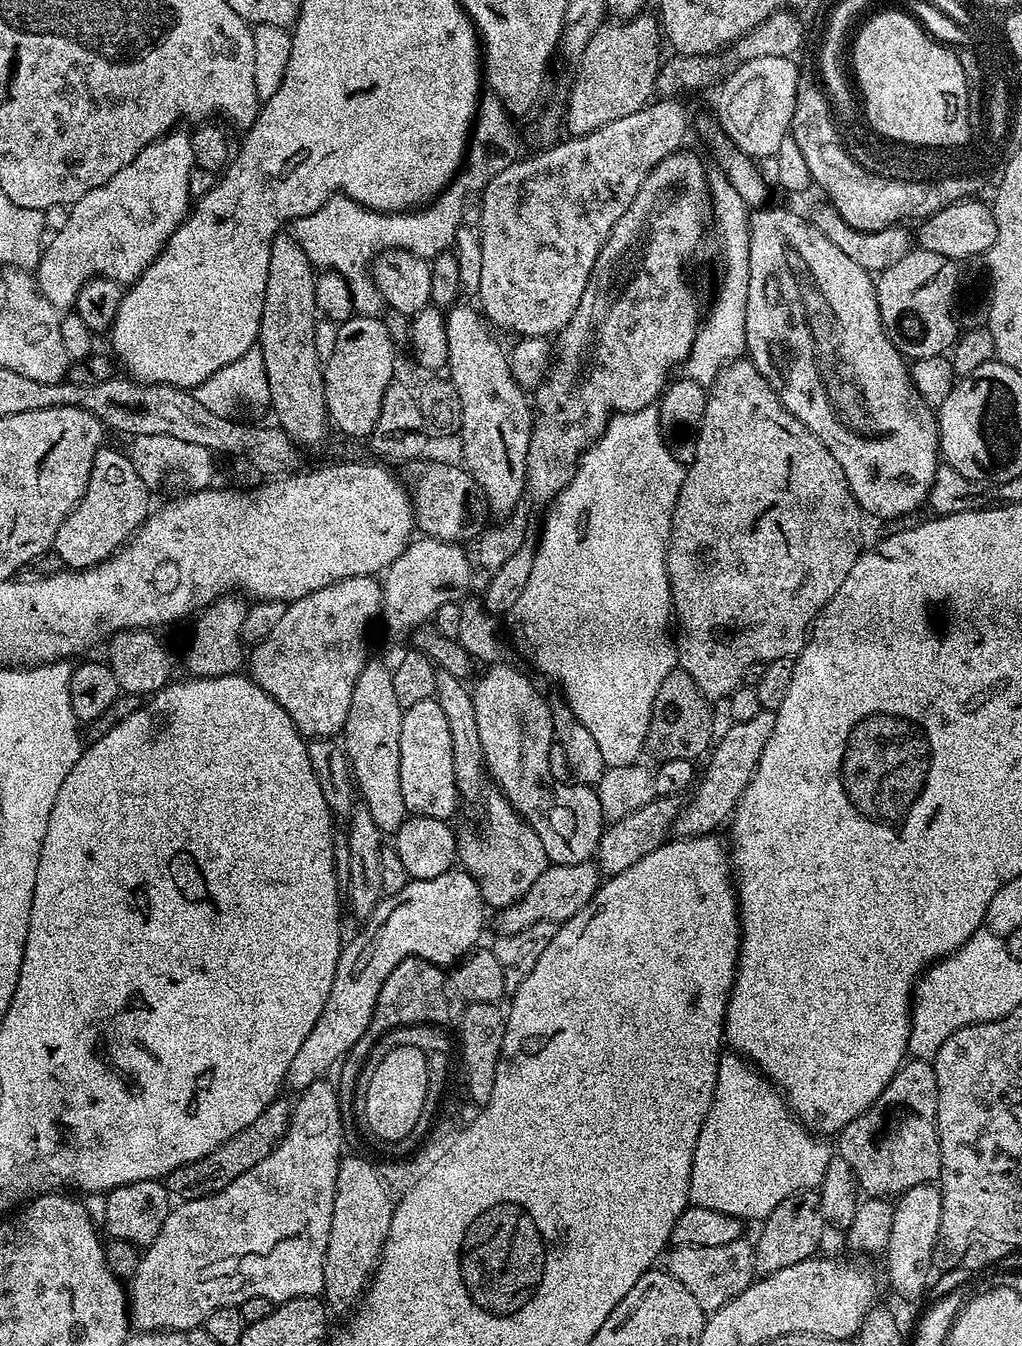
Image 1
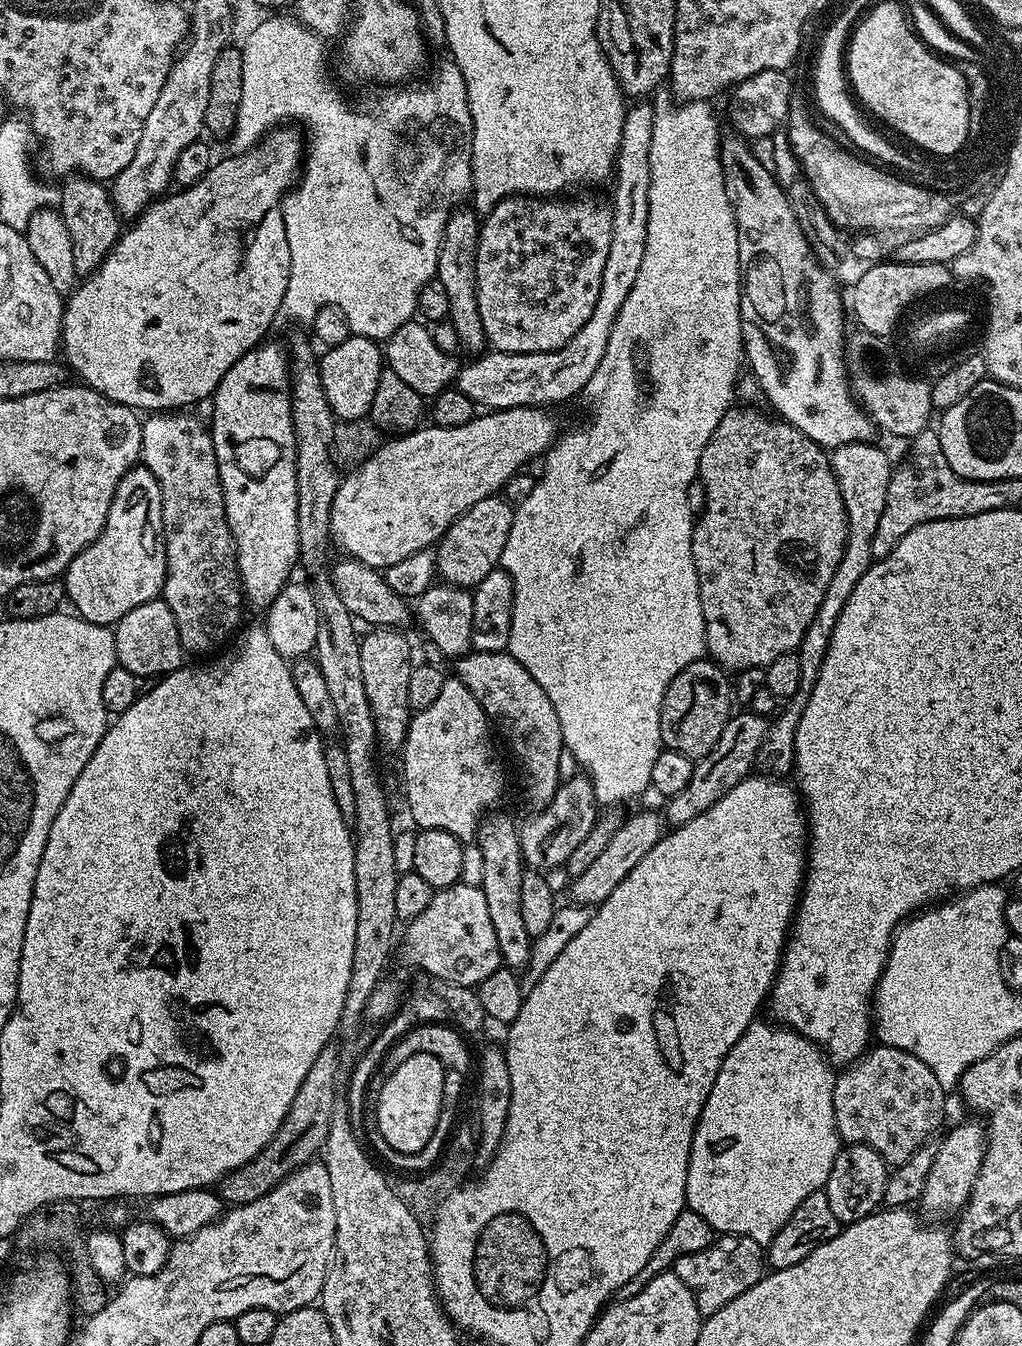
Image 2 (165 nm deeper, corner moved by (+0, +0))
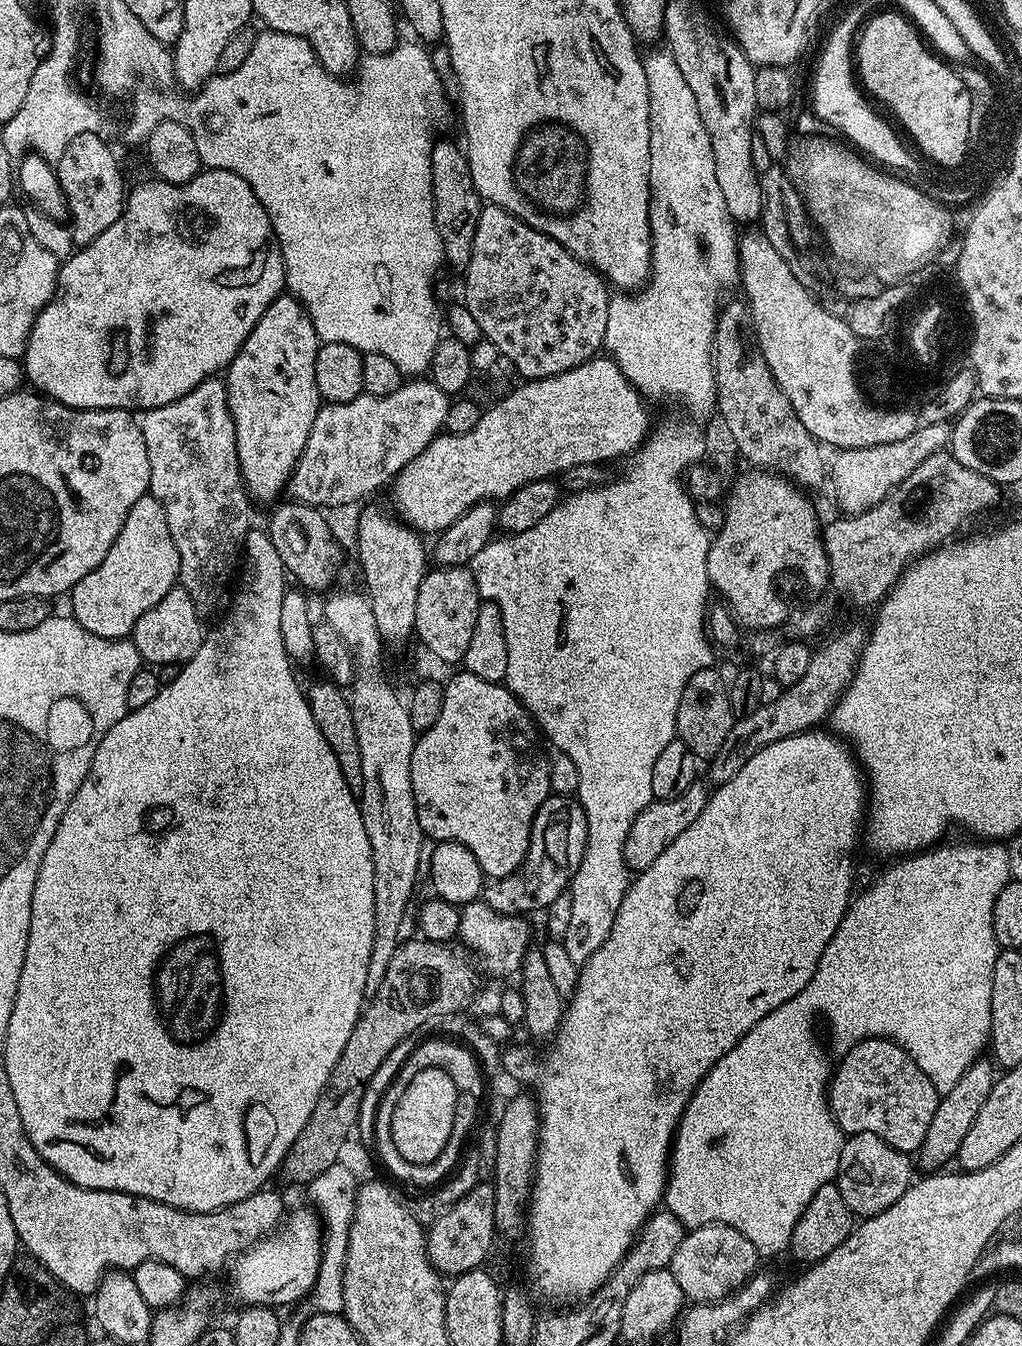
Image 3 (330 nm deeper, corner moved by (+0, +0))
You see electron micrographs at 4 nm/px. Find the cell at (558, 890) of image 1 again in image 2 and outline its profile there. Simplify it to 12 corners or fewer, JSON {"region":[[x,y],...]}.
{"region":[[661,813],[625,819],[610,846],[571,881],[573,901],[599,906],[654,850]]}

